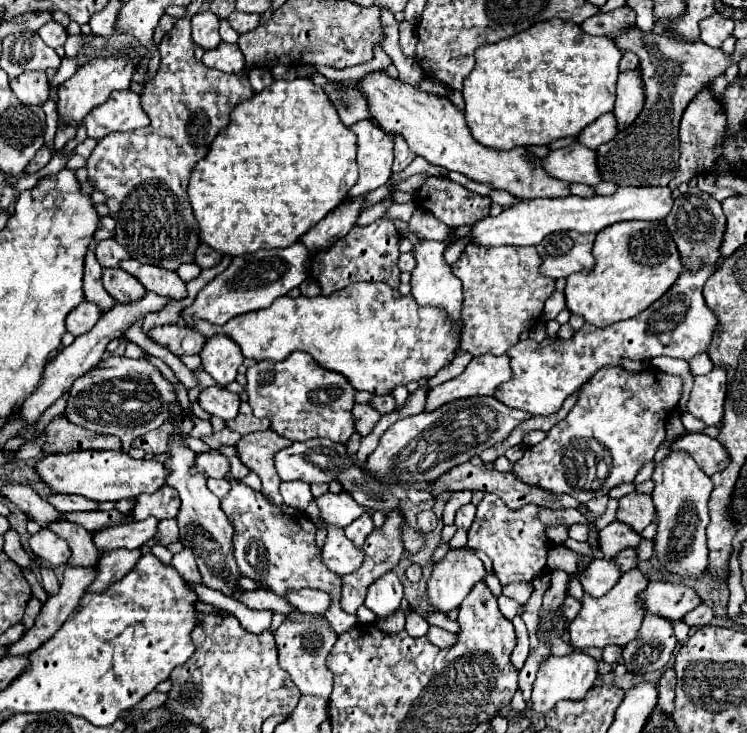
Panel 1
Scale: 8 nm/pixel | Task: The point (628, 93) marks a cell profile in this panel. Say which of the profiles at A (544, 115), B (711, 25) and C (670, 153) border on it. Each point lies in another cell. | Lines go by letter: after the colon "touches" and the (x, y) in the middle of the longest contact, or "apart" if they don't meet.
A: touches (615, 90)
B: apart
C: touches (643, 103)

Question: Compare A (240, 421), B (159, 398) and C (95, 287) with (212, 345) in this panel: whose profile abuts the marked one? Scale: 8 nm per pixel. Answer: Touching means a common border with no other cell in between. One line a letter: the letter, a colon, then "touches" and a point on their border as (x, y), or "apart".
A: apart
B: apart
C: apart

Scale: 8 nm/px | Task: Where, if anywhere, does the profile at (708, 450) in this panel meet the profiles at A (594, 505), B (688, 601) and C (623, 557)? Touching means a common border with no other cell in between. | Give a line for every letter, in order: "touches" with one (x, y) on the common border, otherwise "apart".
A: apart
B: apart
C: apart

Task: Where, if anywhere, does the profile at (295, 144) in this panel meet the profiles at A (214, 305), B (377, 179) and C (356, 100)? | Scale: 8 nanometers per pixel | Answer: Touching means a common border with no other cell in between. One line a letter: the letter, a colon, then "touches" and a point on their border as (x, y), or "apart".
A: touches (266, 250)
B: touches (355, 161)
C: touches (335, 108)

